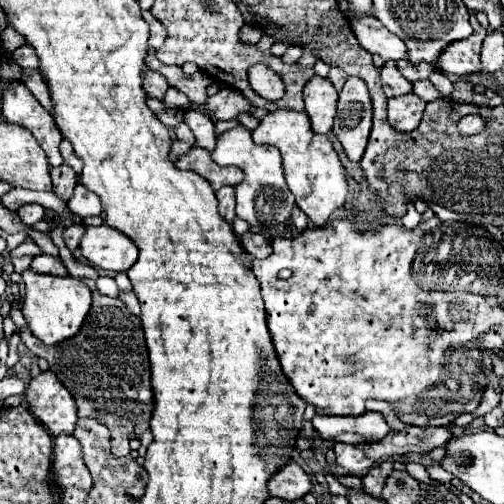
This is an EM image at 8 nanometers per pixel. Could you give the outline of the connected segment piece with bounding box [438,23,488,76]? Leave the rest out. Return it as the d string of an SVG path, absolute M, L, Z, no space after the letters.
M479 23L470 38L450 42L438 56L438 66L444 74L464 76L468 72L480 72L480 48L488 31Z

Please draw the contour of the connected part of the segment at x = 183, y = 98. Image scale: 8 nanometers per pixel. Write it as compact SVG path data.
M168 88L168 92L166 92L166 96L164 96L164 104L168 106L168 108L182 108L182 110L192 110L192 106L190 106L190 100L188 100L188 96L184 94L184 92L180 92L178 88Z

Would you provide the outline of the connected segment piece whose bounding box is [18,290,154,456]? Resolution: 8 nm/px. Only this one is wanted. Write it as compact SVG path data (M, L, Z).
M96 290L92 294L94 302L90 308L90 318L86 318L82 334L76 334L76 338L66 342L66 352L58 352L58 348L50 348L44 342L38 342L38 338L34 338L28 328L18 328L18 336L34 356L46 358L50 370L64 386L68 386L76 400L80 418L96 418L108 426L108 430L120 430L122 438L114 442L114 448L120 444L120 450L114 450L114 456L128 456L128 438L134 432L134 426L148 422L154 410L146 338L140 318L134 316L120 298L110 298Z

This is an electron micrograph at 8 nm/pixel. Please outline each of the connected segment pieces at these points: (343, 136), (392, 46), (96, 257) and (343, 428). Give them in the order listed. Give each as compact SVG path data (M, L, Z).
M350 76L340 92L334 134L350 160L358 162L364 154L372 130L372 100L362 78Z
M358 18L350 22L358 42L372 54L380 54L384 60L408 60L408 50L402 38L390 34L376 18Z
M106 224L86 228L80 250L92 266L114 272L126 272L138 258L138 246L126 234Z
M364 412L362 416L320 416L316 414L312 424L322 438L338 440L346 444L376 442L376 440L382 440L390 432L390 426L386 424L380 412Z

